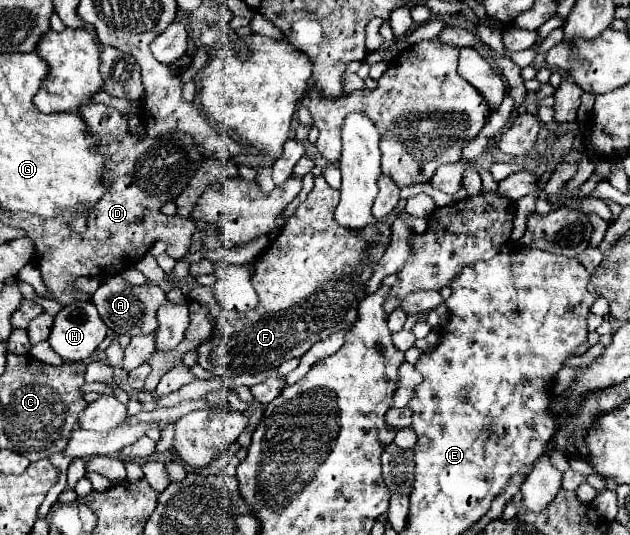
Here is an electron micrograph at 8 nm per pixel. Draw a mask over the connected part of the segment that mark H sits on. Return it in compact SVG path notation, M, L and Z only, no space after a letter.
M78 301L66 305L54 317L48 341L64 361L82 361L96 351L104 341L106 331L94 303Z

